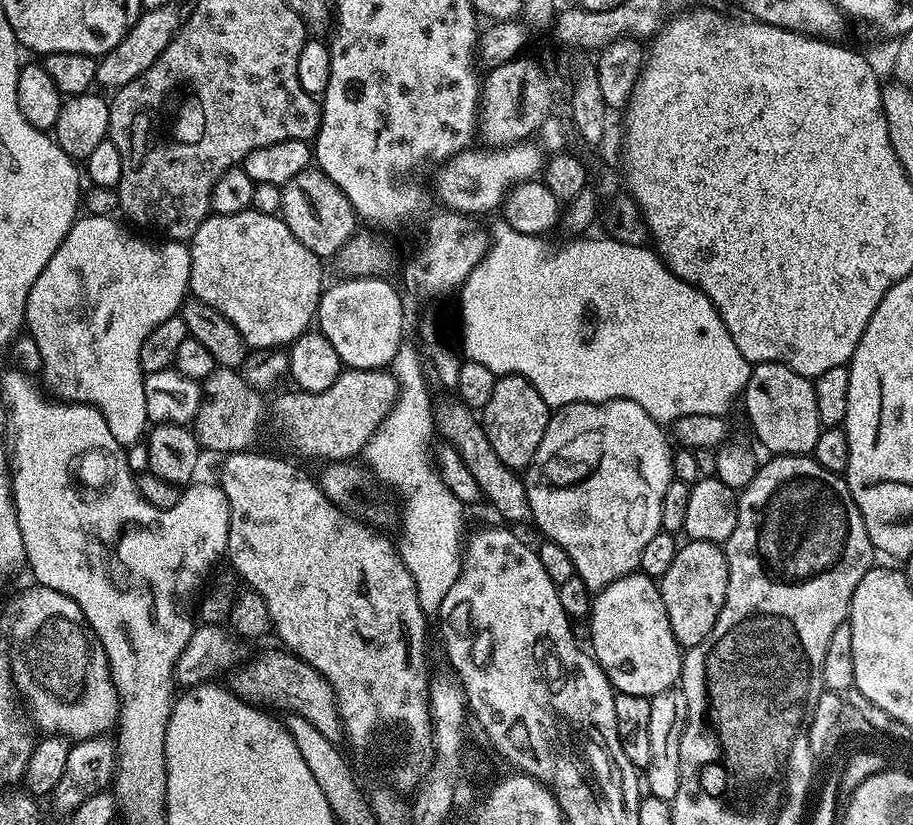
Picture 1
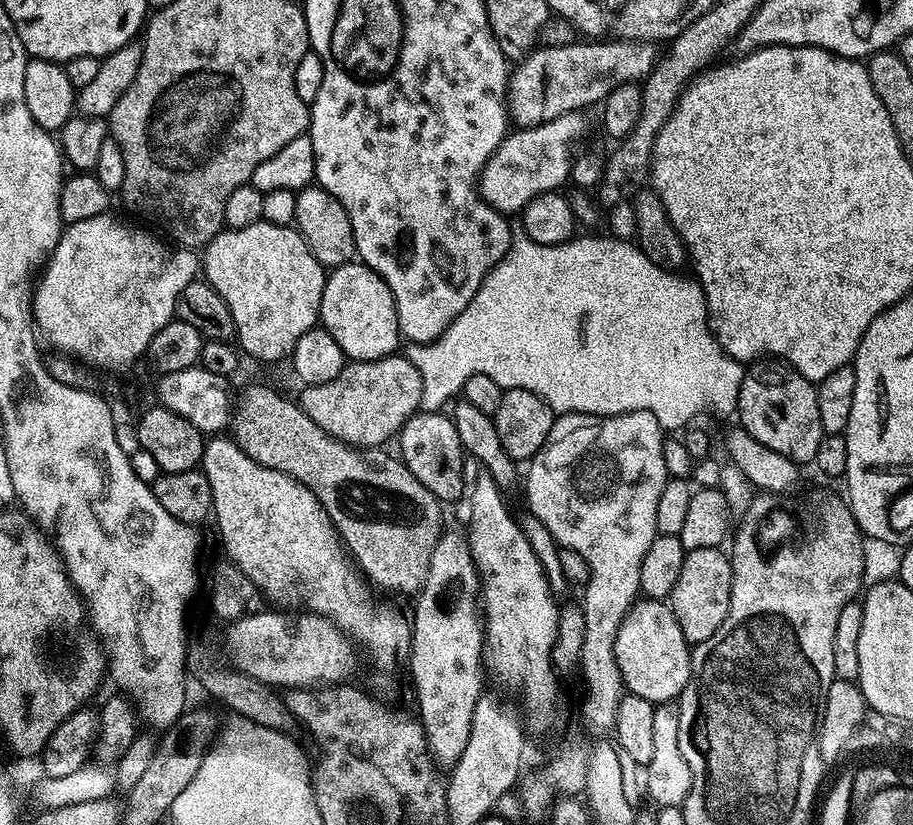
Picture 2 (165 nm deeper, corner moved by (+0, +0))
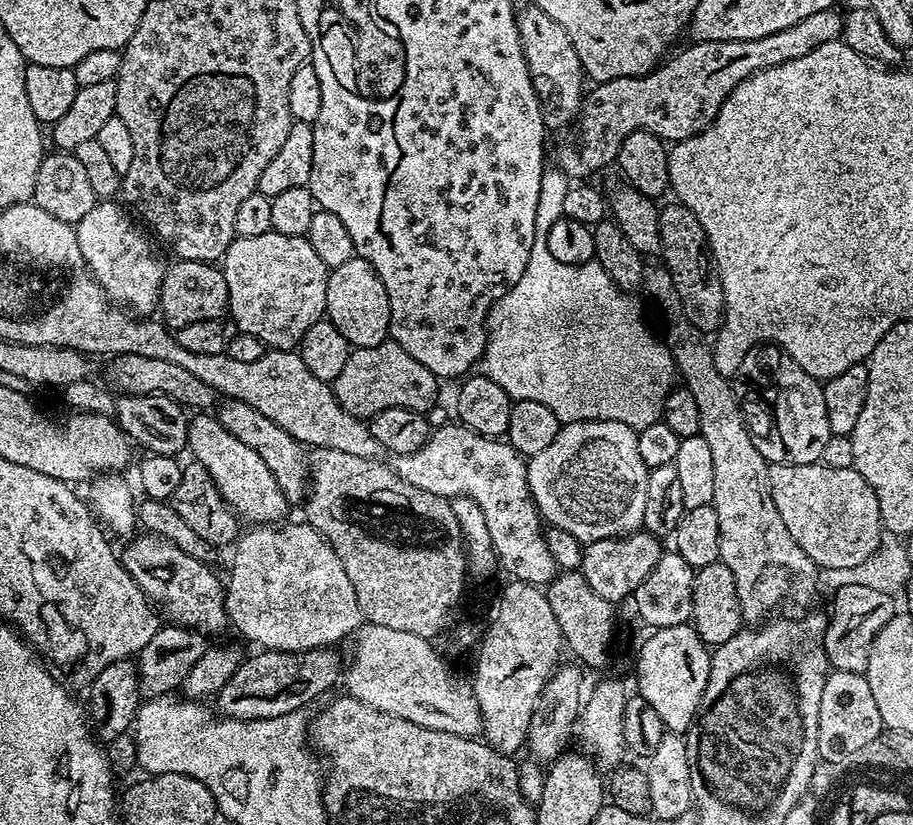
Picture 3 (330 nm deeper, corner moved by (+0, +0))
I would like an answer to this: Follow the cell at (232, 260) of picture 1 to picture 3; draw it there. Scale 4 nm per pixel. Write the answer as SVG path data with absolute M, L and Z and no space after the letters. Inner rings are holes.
M271 231L254 238L237 236L222 258L222 271L228 291L228 311L239 331L261 340L272 350L292 350L300 339L314 326L314 322L325 319L326 282L330 269L314 254L314 246L302 236L287 236Z

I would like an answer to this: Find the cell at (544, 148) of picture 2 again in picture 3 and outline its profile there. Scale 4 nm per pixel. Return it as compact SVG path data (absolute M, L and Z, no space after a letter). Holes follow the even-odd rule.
M836 10L810 14L790 30L778 30L766 38L742 42L692 42L676 57L665 59L647 76L623 76L602 80L587 93L580 105L580 153L558 161L560 171L569 178L588 178L591 172L611 165L620 143L630 134L649 132L659 140L685 140L710 126L720 112L722 102L746 78L766 68L782 66L802 54L810 54L823 44L833 43L842 32L842 16Z

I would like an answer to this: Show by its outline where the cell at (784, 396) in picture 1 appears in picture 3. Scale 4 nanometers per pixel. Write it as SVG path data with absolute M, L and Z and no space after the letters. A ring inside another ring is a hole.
M761 342L742 358L734 377L736 400L758 454L769 464L814 464L832 431L826 419L824 385L774 344Z

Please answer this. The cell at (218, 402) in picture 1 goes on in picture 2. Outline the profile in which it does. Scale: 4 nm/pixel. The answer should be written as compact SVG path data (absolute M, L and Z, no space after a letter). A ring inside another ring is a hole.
M252 388L244 396L244 401L239 401L238 411L234 416L234 439L237 446L243 450L250 458L254 458L254 462L258 462L262 466L266 466L270 470L278 470L282 474L286 474L290 478L294 478L302 486L306 486L306 490L310 490L314 494L314 498L318 498L318 502L322 506L322 510L326 510L326 514L330 518L333 527L336 528L336 535L339 537L341 544L346 549L347 555L354 561L355 567L359 569L365 577L369 576L374 583L380 588L385 588L388 592L401 592L409 598L415 597L419 593L421 586L426 582L428 571L430 570L430 554L434 554L434 546L438 546L438 538L442 529L445 527L444 512L442 509L442 501L434 498L434 494L430 494L430 490L426 490L426 486L422 486L422 482L418 482L418 478L414 478L414 474L410 474L410 470L395 455L392 456L383 447L374 448L354 448L351 444L343 444L338 438L334 438L326 430L322 430L322 426L318 426L318 422L314 422L310 417L300 409L299 403L295 399L287 400L284 396L279 396L270 388Z

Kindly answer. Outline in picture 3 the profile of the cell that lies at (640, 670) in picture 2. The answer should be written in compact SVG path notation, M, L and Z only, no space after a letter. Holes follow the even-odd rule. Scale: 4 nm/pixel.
M691 623L682 626L655 629L644 640L640 653L636 656L635 691L662 718L665 729L669 732L684 734L691 729L696 711L700 708L706 682L710 678L712 652L709 645L702 642Z

